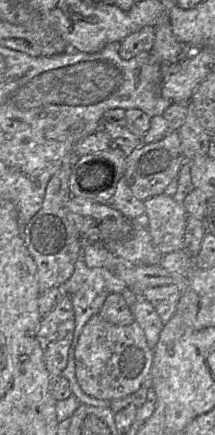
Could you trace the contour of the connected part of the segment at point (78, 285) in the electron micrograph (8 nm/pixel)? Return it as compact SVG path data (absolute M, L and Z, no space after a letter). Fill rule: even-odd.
M82 255L77 259L73 274L59 286L62 295L70 297L75 315L75 328L68 356L85 324L99 312L107 296L122 293L125 287L125 282L107 268L88 267Z

